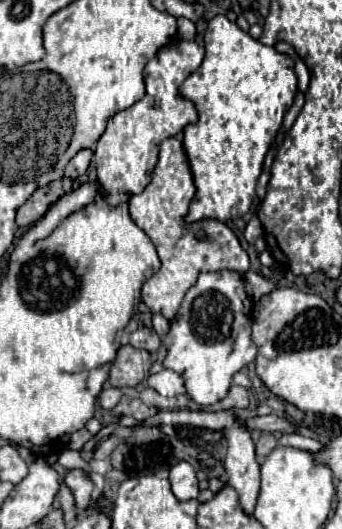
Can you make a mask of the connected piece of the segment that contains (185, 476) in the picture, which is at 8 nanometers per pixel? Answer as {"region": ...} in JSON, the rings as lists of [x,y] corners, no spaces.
{"region":[[[187,461],[177,463],[177,467],[173,467],[173,471],[169,473],[169,481],[171,481],[171,489],[177,499],[181,499],[181,501],[197,499],[199,481],[195,477],[195,469],[191,463],[187,463]]]}

